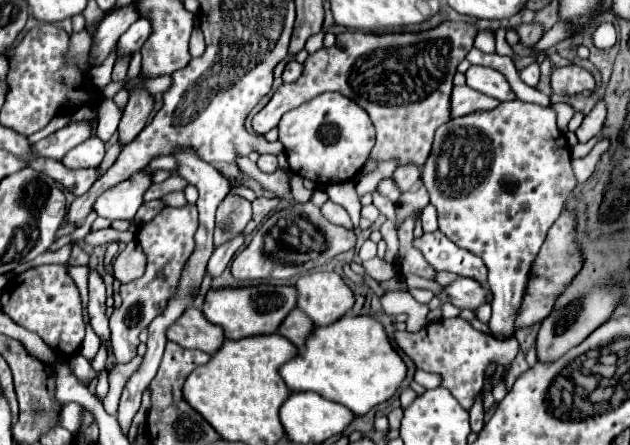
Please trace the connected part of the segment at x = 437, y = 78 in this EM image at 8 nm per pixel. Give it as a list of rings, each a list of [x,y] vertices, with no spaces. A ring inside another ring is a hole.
[[[444,22],[444,24],[436,26],[434,30],[420,32],[420,34],[382,34],[382,36],[364,34],[364,32],[338,34],[336,44],[332,48],[320,48],[318,52],[314,52],[306,58],[304,72],[296,82],[282,84],[274,92],[270,102],[254,116],[252,128],[258,134],[266,134],[280,122],[280,118],[288,110],[308,102],[310,98],[314,98],[322,92],[340,92],[340,94],[352,98],[358,106],[362,106],[368,112],[368,116],[372,118],[372,124],[376,128],[376,144],[370,154],[372,158],[378,158],[378,160],[398,158],[400,164],[414,162],[422,168],[430,154],[430,146],[432,146],[436,128],[450,120],[448,94],[452,90],[452,76],[456,74],[458,64],[464,60],[464,56],[472,48],[474,36],[476,36],[476,28],[466,22]]]

